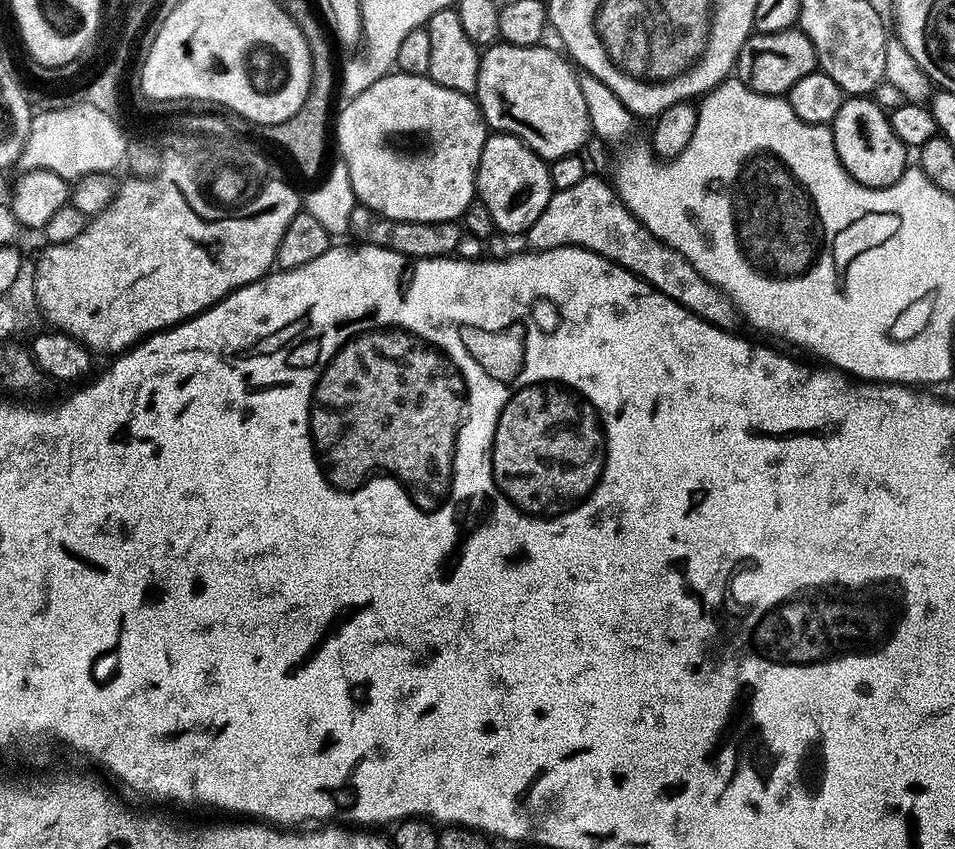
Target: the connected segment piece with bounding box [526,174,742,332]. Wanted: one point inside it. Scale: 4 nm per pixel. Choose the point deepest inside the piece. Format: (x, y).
(590, 215)

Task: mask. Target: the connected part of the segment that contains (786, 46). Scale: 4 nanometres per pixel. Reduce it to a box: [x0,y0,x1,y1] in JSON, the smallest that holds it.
[735,27,817,97]

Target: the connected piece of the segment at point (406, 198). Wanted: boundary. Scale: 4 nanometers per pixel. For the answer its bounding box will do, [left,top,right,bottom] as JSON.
[334,70,490,224]

